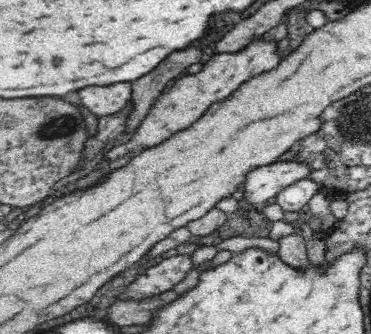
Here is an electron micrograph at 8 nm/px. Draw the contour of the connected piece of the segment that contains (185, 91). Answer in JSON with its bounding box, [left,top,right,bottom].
[105,37,280,159]

